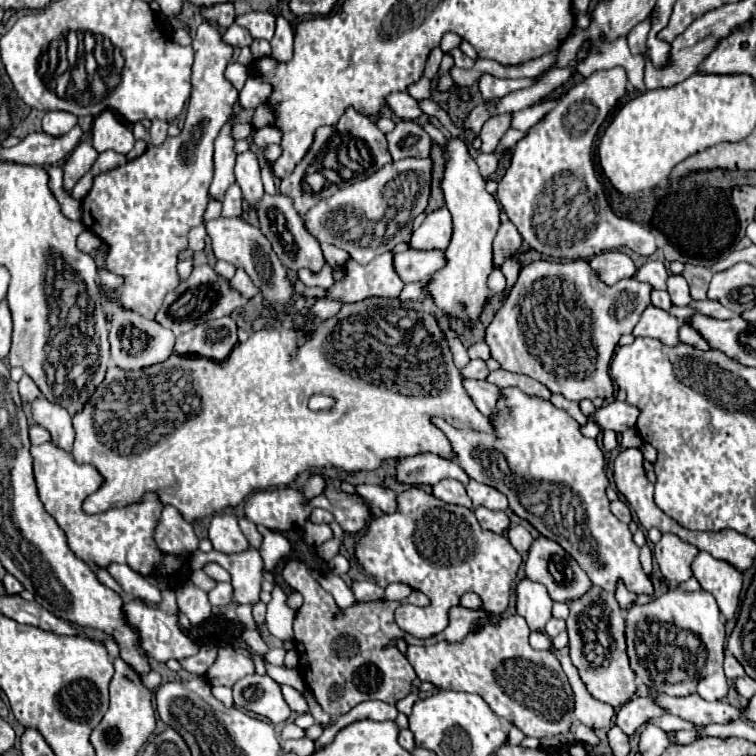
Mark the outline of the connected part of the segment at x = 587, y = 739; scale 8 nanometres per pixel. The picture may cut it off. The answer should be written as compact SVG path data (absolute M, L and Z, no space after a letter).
M577 725L577 729L575 729L575 739L577 739L577 743L583 743L583 745L591 745L591 747L595 747L595 745L599 745L601 741L599 741L599 737L595 735L595 731L593 729L589 729L587 725Z

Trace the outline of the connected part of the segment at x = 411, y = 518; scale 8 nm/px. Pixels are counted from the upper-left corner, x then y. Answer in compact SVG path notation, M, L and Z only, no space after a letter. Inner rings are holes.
M411 487L399 493L395 513L385 513L369 521L365 535L357 539L355 559L379 587L387 587L387 583L395 581L407 583L431 599L433 609L429 609L429 613L403 615L403 623L401 615L395 615L399 627L419 639L427 639L443 631L447 627L449 607L459 605L461 595L469 591L483 599L487 611L501 615L509 605L511 583L521 565L521 555L513 549L505 535L481 529L471 509L445 505L421 487ZM423 517L425 533L417 533L417 525L423 523Z

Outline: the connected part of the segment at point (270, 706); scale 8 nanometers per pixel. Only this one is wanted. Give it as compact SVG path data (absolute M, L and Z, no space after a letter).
M257 673L239 679L233 685L235 707L249 709L261 717L271 719L273 723L283 723L289 719L291 709L283 699L281 687L269 675L261 677Z

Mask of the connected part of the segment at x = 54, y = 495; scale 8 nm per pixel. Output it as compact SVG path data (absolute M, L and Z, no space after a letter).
M43 443L31 447L33 471L39 489L39 499L57 525L65 531L71 551L85 563L95 563L97 567L109 567L111 563L125 563L141 575L163 577L171 589L181 587L189 575L189 555L169 555L157 547L155 527L163 511L163 503L157 493L145 493L139 501L121 507L109 509L103 513L85 513L83 501L103 485L101 473L93 465L75 463L73 455L65 449Z

